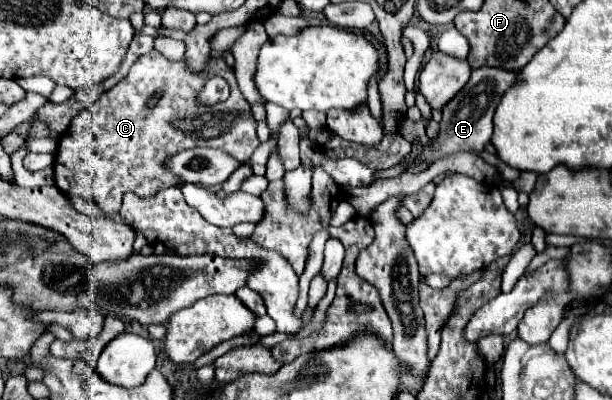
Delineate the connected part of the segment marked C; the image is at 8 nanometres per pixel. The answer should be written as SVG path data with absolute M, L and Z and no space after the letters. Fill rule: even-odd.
M151 51L143 57L137 59L137 63L131 67L129 75L117 83L113 89L103 91L93 105L83 109L77 117L71 119L71 125L67 133L59 139L53 171L55 171L55 185L65 193L65 195L79 195L83 199L93 199L105 213L115 215L117 209L121 207L121 197L131 191L139 197L149 197L151 193L157 193L159 189L165 187L179 187L181 181L179 177L171 175L169 169L165 169L165 159L183 151L183 149L195 149L195 147L215 147L221 149L241 163L249 163L253 151L261 145L257 137L257 121L251 115L251 105L247 99L241 95L233 71L227 67L223 59L213 57L211 65L199 73L195 73L185 61L169 61L165 59L159 51ZM213 75L223 75L227 77L227 83L231 85L231 95L225 103L215 103L215 105L201 105L196 98L202 89L207 77ZM153 93L161 93L159 99L151 109L149 99Z

